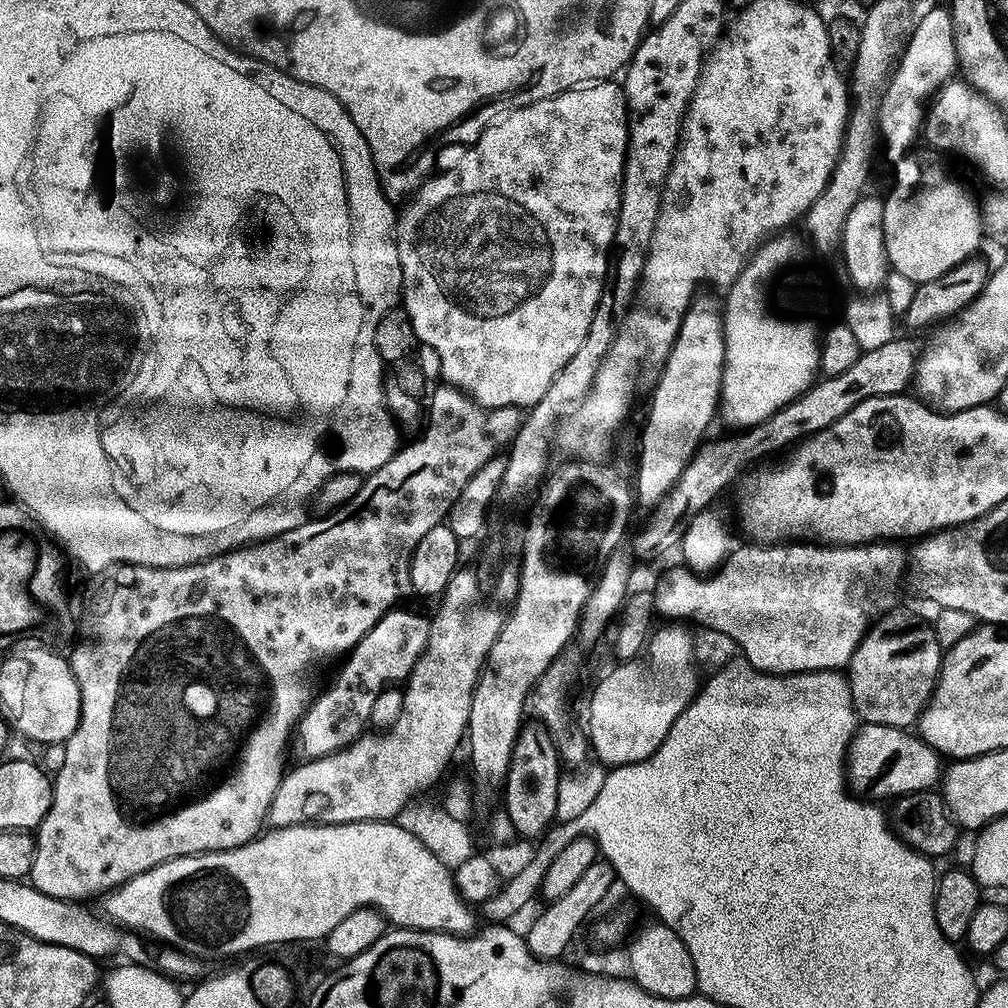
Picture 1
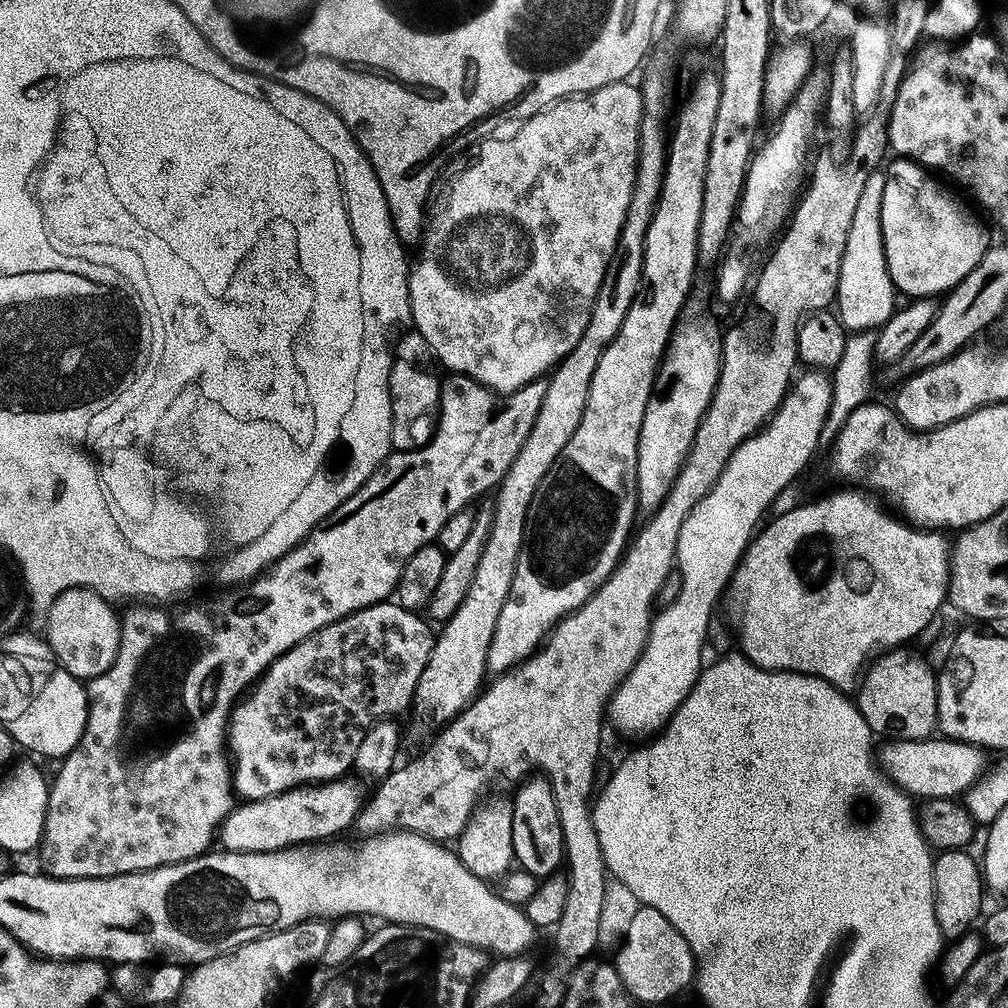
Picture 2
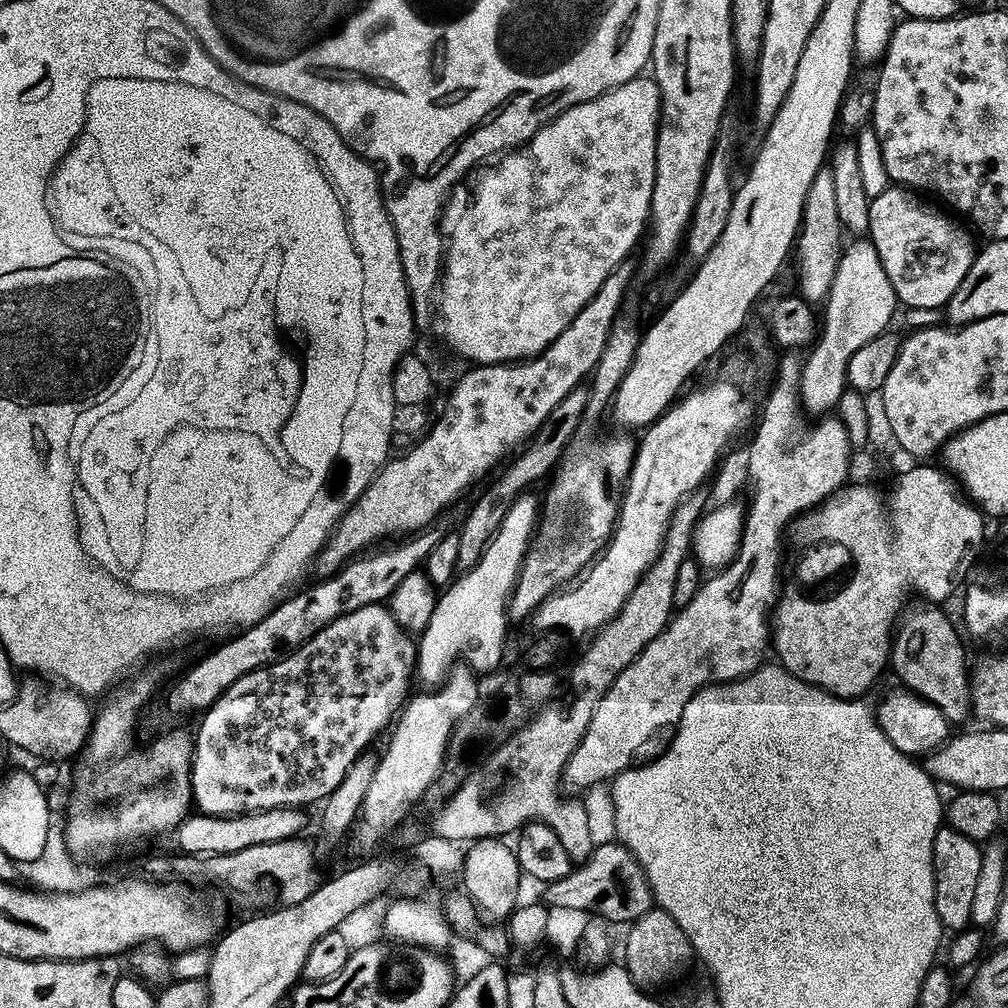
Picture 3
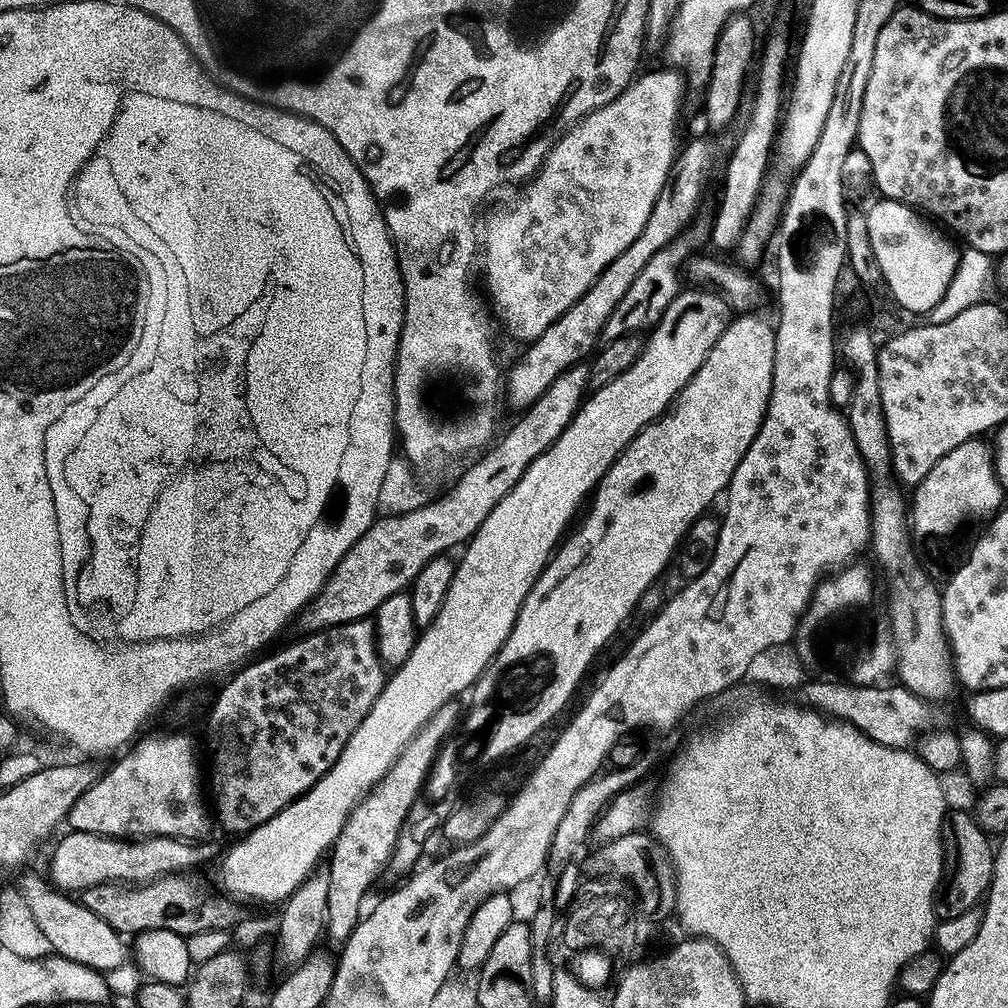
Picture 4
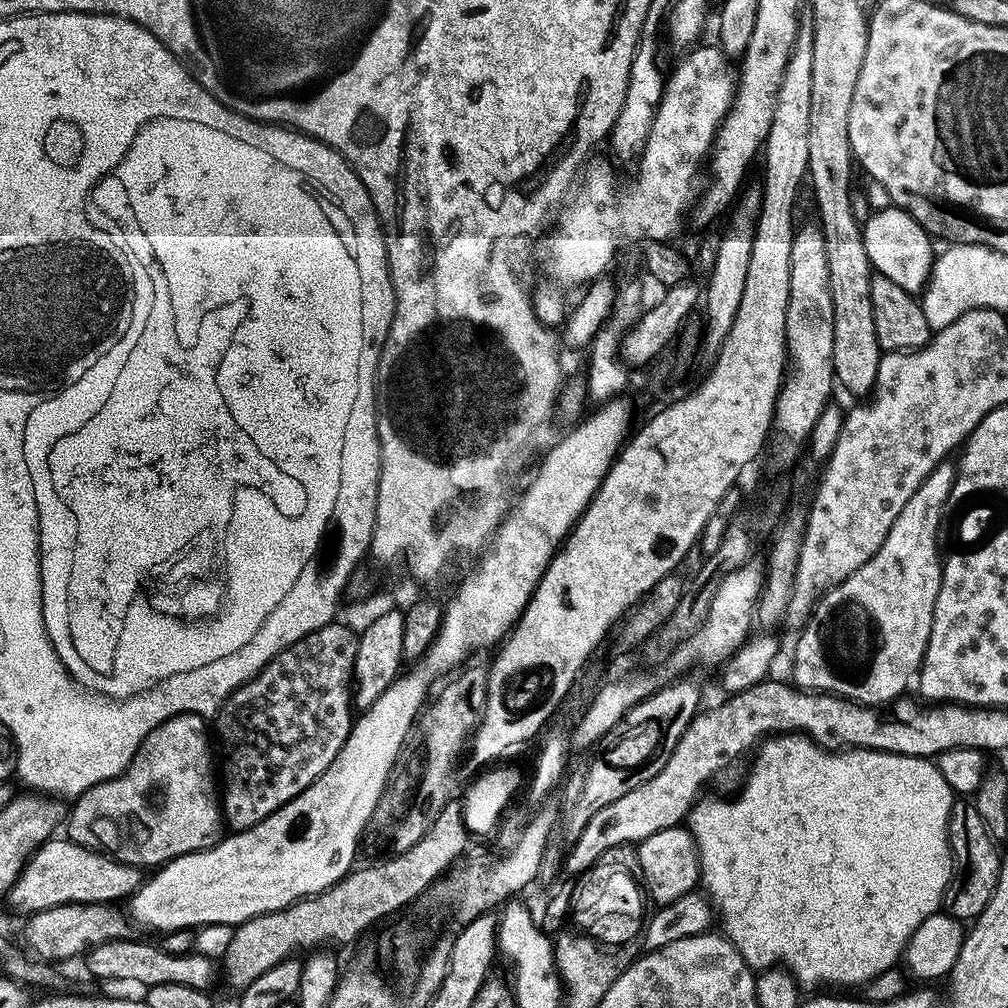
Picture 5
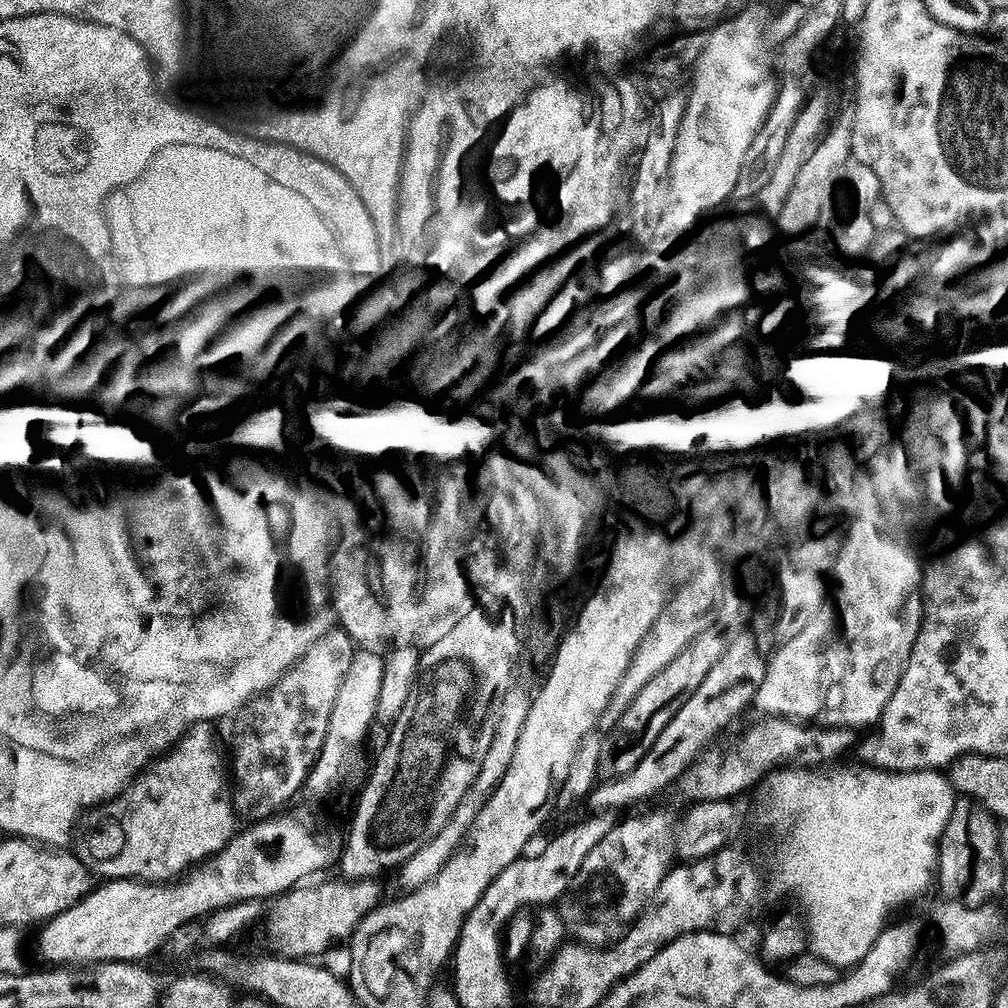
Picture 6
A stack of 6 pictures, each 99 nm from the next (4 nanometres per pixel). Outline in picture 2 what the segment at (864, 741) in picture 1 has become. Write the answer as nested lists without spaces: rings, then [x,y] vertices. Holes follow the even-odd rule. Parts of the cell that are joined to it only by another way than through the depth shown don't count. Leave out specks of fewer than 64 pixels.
[[[936,739],[888,740],[885,748],[879,749],[878,763],[885,776],[913,798],[951,800],[963,797],[989,767],[985,749],[961,740]]]

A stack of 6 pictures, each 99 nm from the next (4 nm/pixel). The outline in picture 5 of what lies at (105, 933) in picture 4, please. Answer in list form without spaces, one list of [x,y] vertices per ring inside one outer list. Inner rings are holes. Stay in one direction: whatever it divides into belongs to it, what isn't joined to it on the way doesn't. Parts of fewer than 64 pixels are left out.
[[[117,938],[115,940],[108,940],[105,942],[105,944],[97,944],[95,949],[92,951],[89,951],[87,953],[87,959],[89,962],[90,970],[93,971],[93,974],[95,976],[95,979],[97,981],[101,980],[129,980],[132,984],[141,984],[142,988],[144,990],[153,988],[154,986],[160,986],[162,984],[178,984],[180,986],[194,986],[195,988],[202,988],[205,990],[211,989],[211,984],[215,982],[216,980],[216,966],[218,970],[218,964],[215,959],[212,959],[209,956],[203,956],[199,954],[189,954],[187,952],[183,952],[182,954],[170,954],[165,950],[164,947],[162,947],[159,943],[156,944],[147,944],[144,940],[136,940],[137,938]]]

